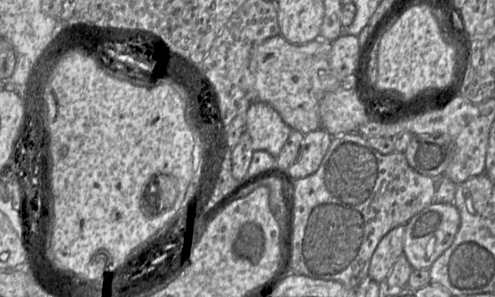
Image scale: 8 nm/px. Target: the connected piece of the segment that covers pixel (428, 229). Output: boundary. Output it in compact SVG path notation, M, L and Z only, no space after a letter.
M432 203L414 215L405 225L403 255L415 270L429 269L454 241L460 226L460 214L452 204Z

